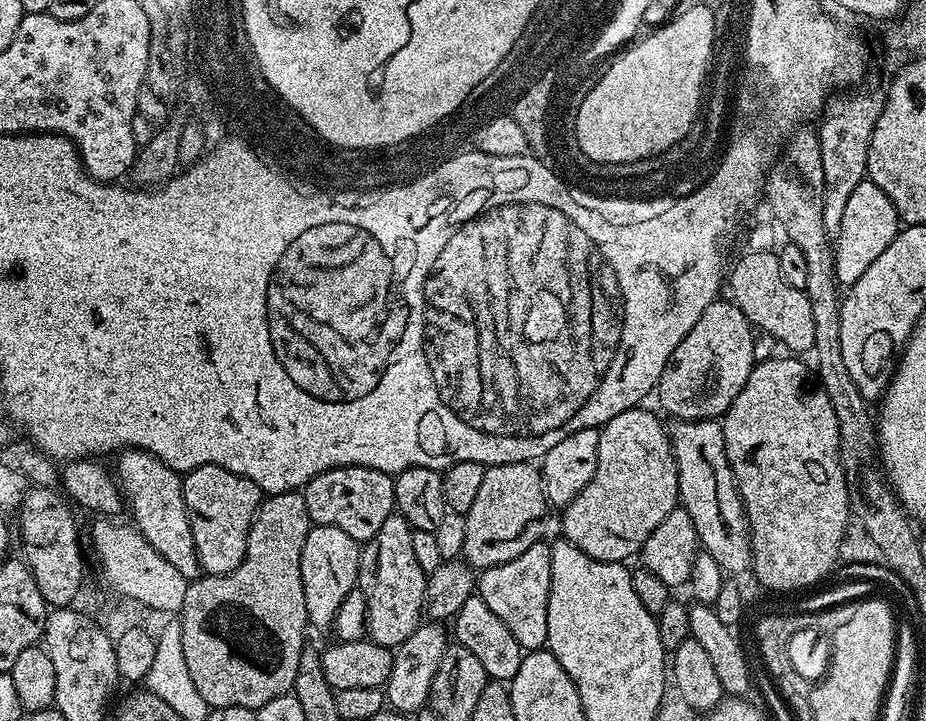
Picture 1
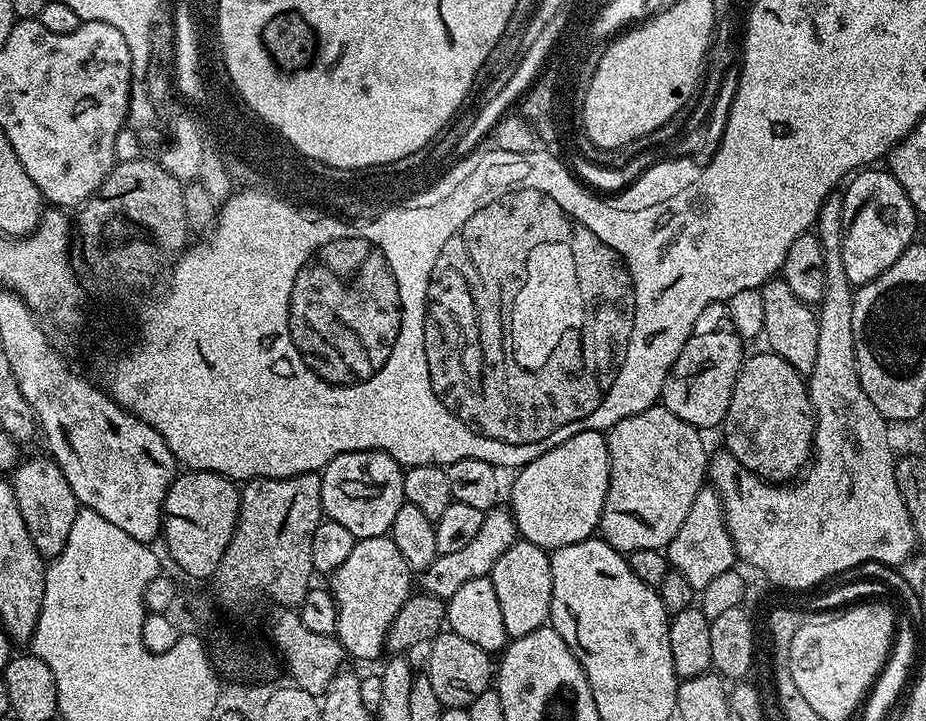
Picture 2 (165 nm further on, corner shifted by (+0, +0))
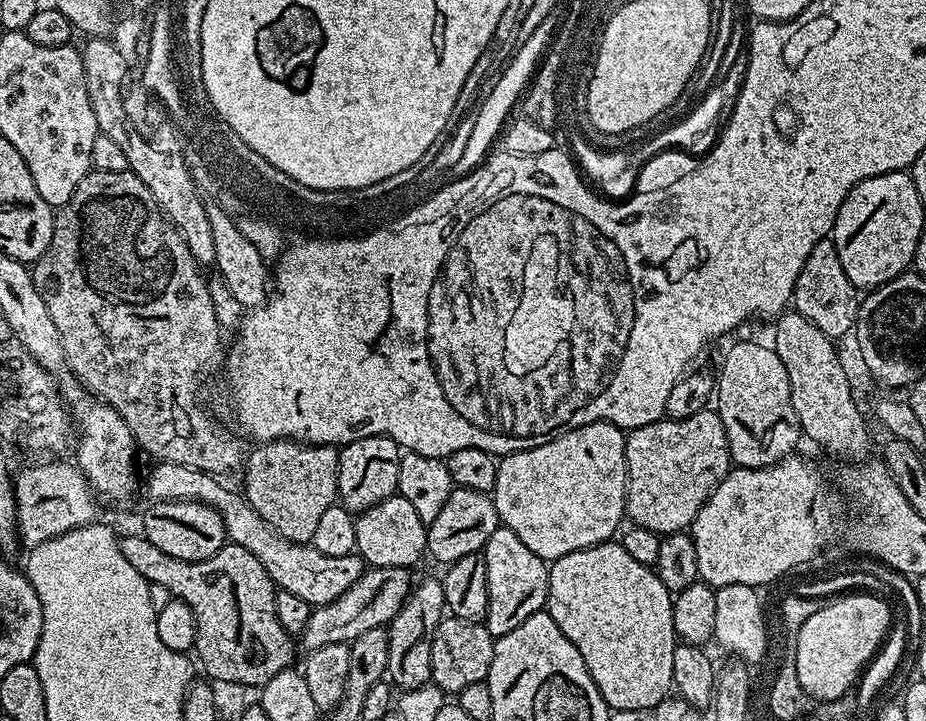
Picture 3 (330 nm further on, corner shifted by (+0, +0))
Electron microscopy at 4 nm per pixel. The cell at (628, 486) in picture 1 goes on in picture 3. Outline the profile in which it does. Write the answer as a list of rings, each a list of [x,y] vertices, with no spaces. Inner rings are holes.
[[[707,407],[690,418],[665,418],[631,429],[626,436],[626,466],[626,516],[635,527],[661,534],[691,529],[698,510],[733,467],[720,413]]]

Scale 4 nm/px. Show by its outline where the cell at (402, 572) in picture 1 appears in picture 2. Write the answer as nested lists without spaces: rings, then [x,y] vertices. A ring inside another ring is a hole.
[[[391,535],[357,540],[354,550],[350,550],[349,556],[346,557],[346,562],[342,562],[342,566],[338,566],[338,570],[331,572],[330,580],[332,580],[330,591],[338,610],[334,633],[336,639],[339,640],[345,653],[351,659],[352,656],[356,660],[378,659],[381,653],[385,653],[388,630],[398,614],[398,610],[402,610],[402,606],[414,592],[414,573],[406,562],[406,558],[402,558],[398,546],[394,546]]]

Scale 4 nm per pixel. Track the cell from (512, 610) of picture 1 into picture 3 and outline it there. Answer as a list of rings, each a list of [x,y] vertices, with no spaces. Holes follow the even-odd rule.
[[[499,527],[490,534],[482,553],[486,562],[486,590],[488,605],[483,624],[493,638],[510,634],[517,626],[522,626],[530,614],[545,611],[548,602],[549,565],[541,556],[534,554],[514,530]]]

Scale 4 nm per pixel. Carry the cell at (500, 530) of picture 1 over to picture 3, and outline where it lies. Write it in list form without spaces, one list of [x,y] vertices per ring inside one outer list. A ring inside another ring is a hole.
[[[369,567],[360,575],[358,582],[354,582],[354,586],[346,590],[346,594],[329,604],[313,607],[310,622],[306,622],[306,630],[302,630],[298,638],[299,647],[305,653],[310,653],[327,644],[351,645],[352,641],[362,638],[366,630],[384,628],[391,624],[412,592],[412,574],[406,568]]]

